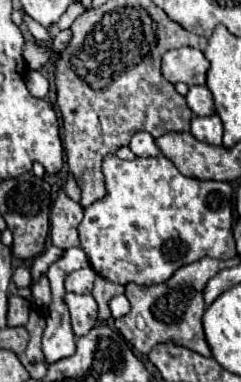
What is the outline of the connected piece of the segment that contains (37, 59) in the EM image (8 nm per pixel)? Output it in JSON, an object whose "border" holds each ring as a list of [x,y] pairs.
{"border":[[[26,42],[24,46],[24,60],[32,70],[38,70],[42,64],[46,64],[48,60],[48,52],[46,48],[38,48],[34,42]]]}

